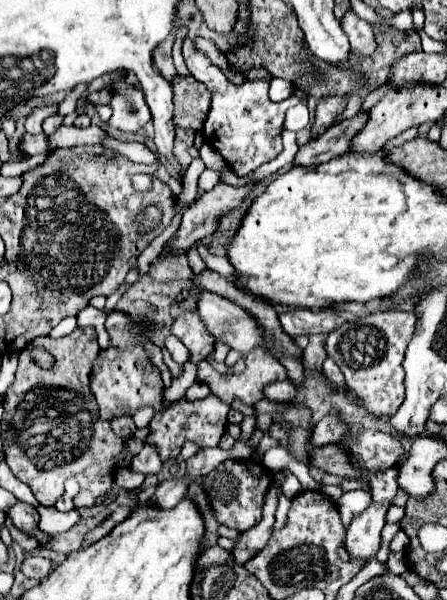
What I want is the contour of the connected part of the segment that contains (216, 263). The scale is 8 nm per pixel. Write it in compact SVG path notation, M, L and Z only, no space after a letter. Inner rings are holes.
M200 243L196 244L197 250L206 264L207 268L218 272L220 275L223 276L224 271L231 271L231 267L233 267L228 258L222 256L216 256L209 253L206 247L202 246Z

